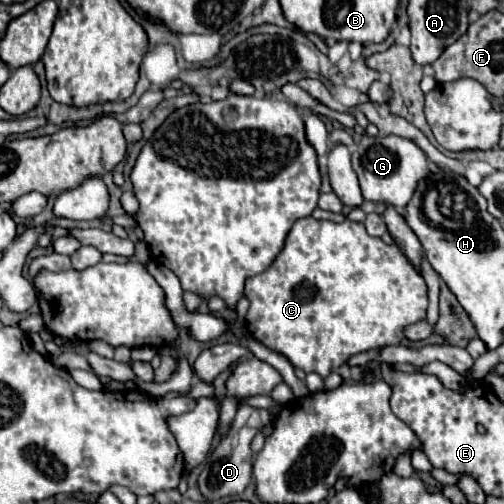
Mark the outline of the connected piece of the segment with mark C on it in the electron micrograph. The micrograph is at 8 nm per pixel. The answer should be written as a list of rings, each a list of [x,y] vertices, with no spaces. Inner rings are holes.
[[[313,217],[295,221],[271,267],[247,279],[245,297],[251,303],[245,315],[249,333],[271,351],[285,355],[293,367],[321,377],[345,365],[351,355],[401,343],[403,329],[425,319],[427,311],[427,285],[423,275],[409,263],[401,249],[395,243],[387,245],[379,237],[367,235],[363,223],[349,219],[343,223],[317,221]]]

